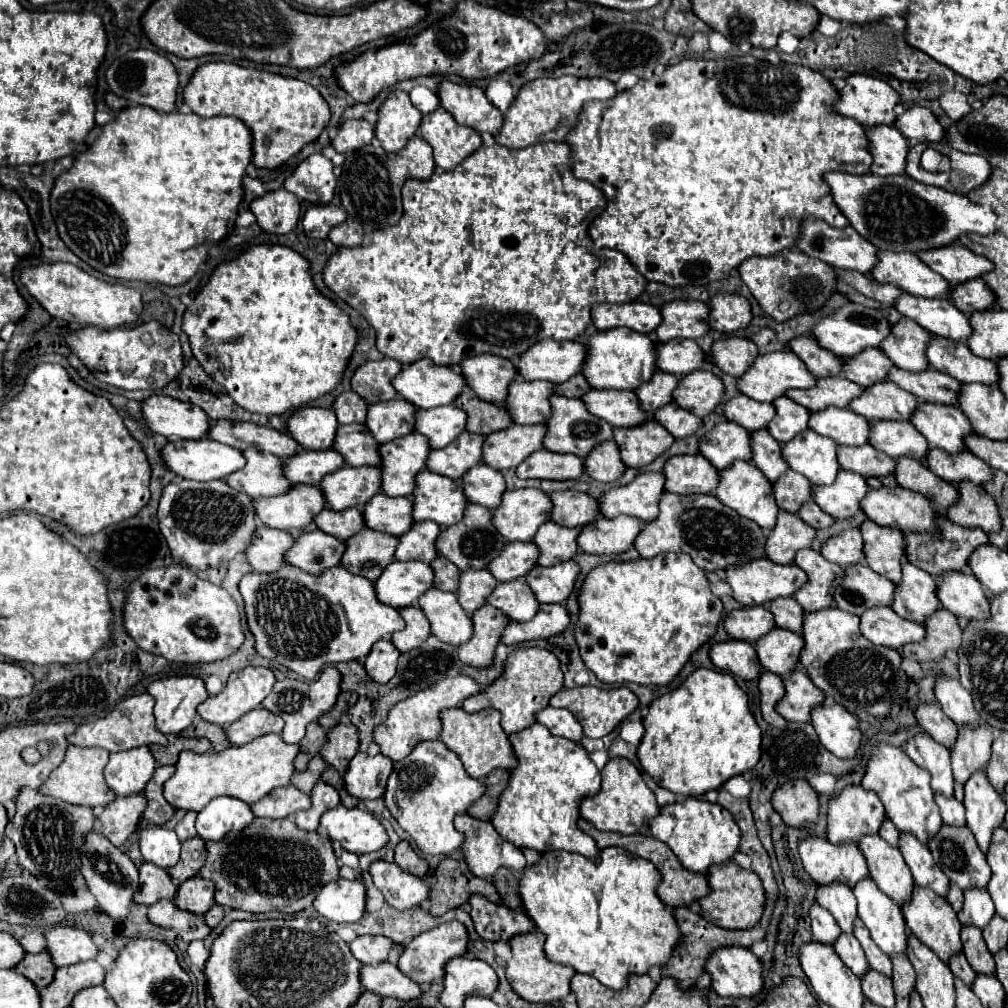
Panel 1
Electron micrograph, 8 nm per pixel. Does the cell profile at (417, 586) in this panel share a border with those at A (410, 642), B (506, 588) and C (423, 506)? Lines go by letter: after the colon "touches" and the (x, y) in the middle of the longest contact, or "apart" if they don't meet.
A: touches (407, 606)
B: apart
C: apart

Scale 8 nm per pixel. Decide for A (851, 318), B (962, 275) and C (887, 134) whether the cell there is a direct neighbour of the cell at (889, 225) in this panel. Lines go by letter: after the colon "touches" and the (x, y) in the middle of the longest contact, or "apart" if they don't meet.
A: apart
B: touches (937, 248)
C: touches (886, 176)

